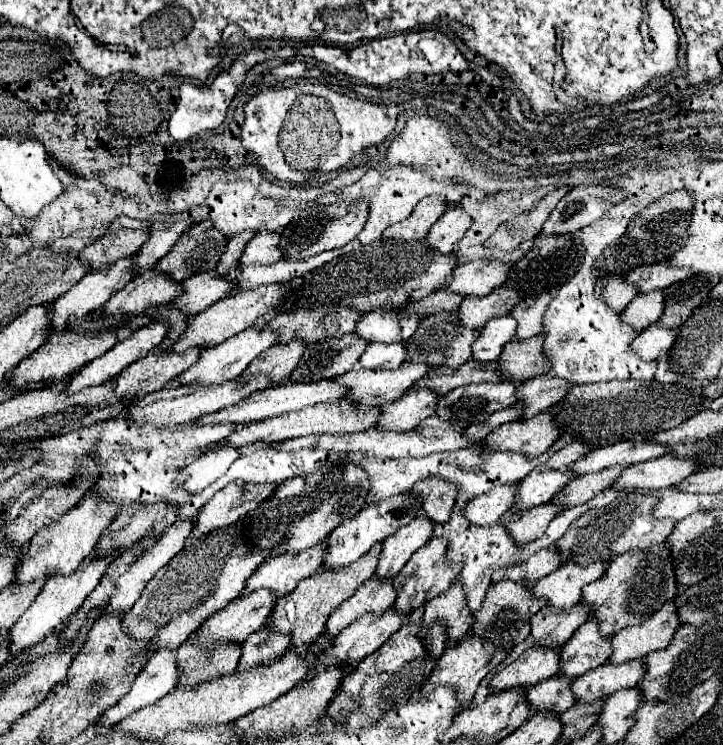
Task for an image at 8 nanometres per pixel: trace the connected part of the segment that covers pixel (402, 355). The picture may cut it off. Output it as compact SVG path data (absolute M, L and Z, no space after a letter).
M372 342L366 352L360 358L362 368L376 370L380 366L396 368L406 360L406 344L404 342L390 342L390 344L380 344Z

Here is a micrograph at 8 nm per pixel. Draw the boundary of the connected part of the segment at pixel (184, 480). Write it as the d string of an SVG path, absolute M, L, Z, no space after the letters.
M234 446L208 450L192 464L188 464L188 468L184 468L184 474L180 474L180 486L184 486L184 490L194 494L202 492L208 484L218 480L240 454L242 450Z

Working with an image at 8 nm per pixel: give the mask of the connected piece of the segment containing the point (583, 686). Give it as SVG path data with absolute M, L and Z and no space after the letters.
M630 660L622 664L606 662L586 674L578 676L572 684L576 700L584 698L584 702L594 702L596 698L610 696L616 690L632 688L644 680L646 664L644 660Z

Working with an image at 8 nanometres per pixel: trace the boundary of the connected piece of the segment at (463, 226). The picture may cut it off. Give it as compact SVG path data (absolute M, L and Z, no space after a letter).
M448 208L444 212L444 216L440 218L440 222L436 222L436 226L432 226L432 230L428 234L428 242L442 254L448 254L454 250L456 242L460 238L464 238L464 234L468 232L470 226L472 226L472 216L468 216L460 208Z

